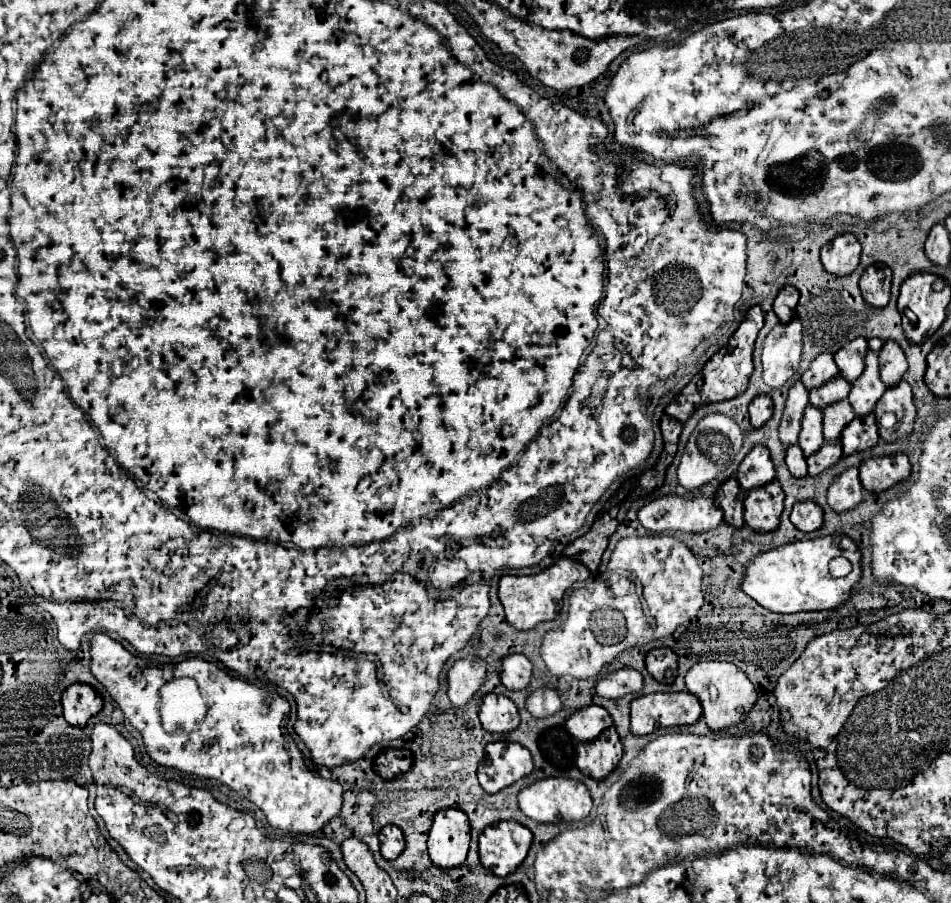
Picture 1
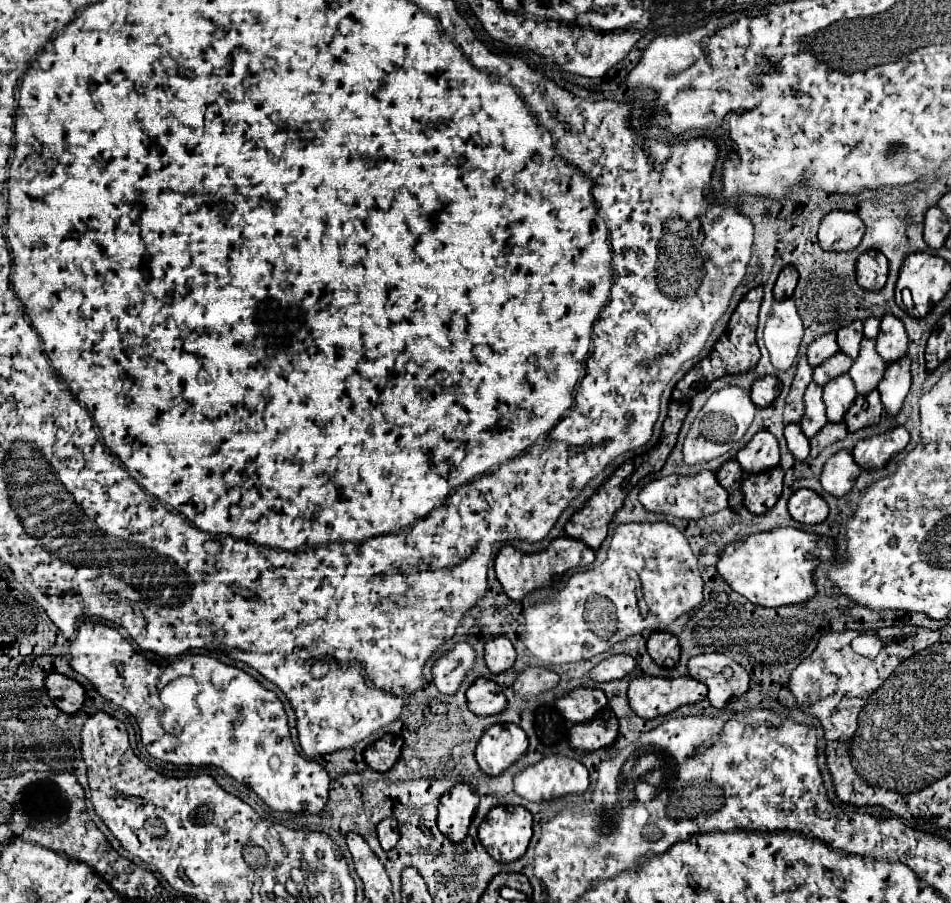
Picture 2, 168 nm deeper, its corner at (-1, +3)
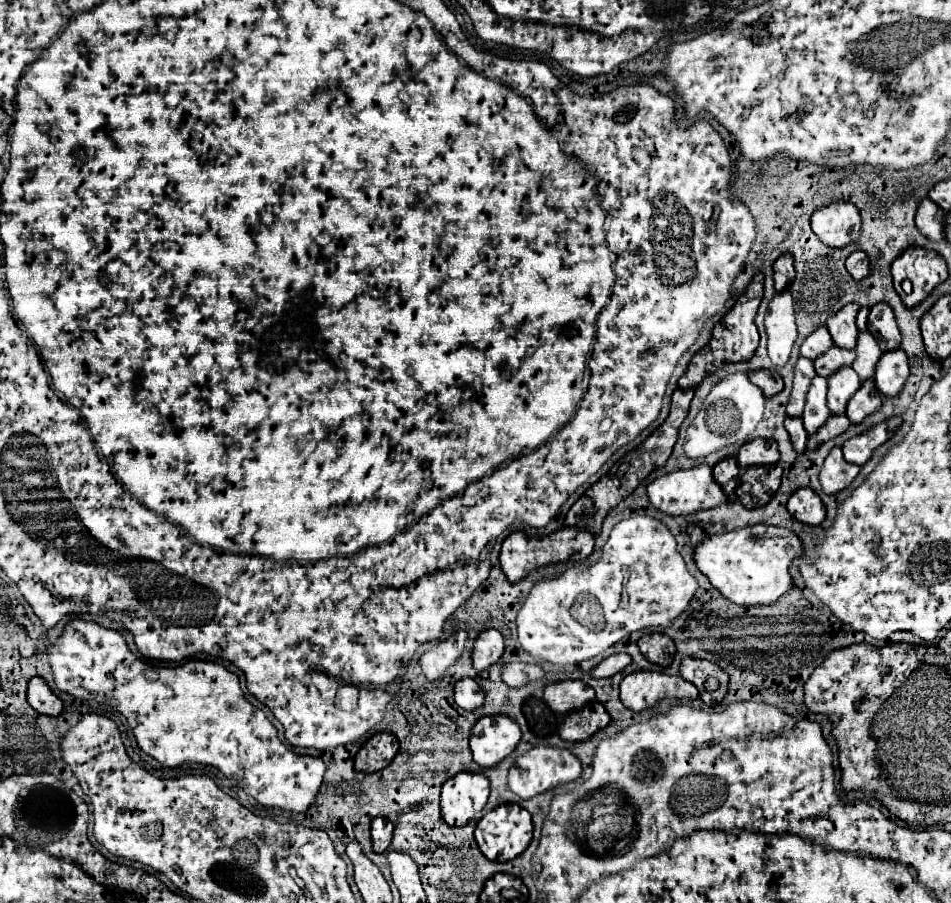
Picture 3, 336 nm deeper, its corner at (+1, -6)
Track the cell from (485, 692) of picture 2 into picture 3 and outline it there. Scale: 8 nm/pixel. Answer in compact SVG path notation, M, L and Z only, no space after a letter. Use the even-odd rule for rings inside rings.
M461 678L455 682L455 702L463 710L475 710L483 704L483 690L471 678Z

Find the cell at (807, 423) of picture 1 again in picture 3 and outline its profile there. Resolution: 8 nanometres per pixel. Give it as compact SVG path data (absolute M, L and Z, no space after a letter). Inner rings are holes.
M815 376L811 382L811 388L807 392L807 404L803 410L803 424L809 434L817 432L825 420L831 416L827 408L827 378Z

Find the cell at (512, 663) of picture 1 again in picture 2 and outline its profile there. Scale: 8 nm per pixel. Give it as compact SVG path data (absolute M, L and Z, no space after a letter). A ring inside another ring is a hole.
M507 637L491 639L485 645L485 661L487 661L487 667L495 675L511 669L515 665L515 659L517 659L517 653L515 653L515 649Z

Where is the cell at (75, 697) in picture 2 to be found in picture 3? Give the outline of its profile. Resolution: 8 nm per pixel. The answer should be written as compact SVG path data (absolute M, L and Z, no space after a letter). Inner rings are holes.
M33 676L27 684L27 702L39 712L47 716L59 716L63 710L63 702L49 690L47 682L41 676Z

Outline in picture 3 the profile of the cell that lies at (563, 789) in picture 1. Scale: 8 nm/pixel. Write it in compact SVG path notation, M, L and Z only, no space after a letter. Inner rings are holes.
M533 746L529 752L515 758L515 764L511 764L511 768L509 768L507 780L509 780L509 788L515 794L519 794L521 798L531 798L549 788L575 780L581 772L583 772L581 762L573 752L569 752L565 748L555 748L555 746Z

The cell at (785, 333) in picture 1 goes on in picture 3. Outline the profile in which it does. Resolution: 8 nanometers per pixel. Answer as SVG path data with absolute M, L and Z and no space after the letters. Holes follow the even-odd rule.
M789 290L775 292L773 300L769 302L769 312L765 316L765 328L769 334L769 358L775 366L783 366L789 360L793 342L797 338L793 298Z

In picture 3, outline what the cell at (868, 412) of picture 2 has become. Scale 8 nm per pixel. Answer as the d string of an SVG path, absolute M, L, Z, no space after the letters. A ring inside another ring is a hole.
M869 378L861 384L861 388L851 396L851 400L847 402L847 416L853 424L859 424L865 416L869 416L871 412L875 412L881 406L881 396L879 390L875 386L875 380Z

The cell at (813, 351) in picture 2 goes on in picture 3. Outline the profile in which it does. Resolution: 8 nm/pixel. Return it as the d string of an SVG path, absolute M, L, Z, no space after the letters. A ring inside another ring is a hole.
M819 326L815 328L807 338L805 342L801 344L801 354L809 360L813 360L815 356L823 354L823 350L829 350L833 346L833 340L831 340L831 334L827 330L827 326Z

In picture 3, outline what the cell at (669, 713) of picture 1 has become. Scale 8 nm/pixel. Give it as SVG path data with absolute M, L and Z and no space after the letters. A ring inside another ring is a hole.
M633 672L621 680L621 702L633 712L641 712L663 698L699 698L699 692L691 682L681 676L669 676L661 672Z

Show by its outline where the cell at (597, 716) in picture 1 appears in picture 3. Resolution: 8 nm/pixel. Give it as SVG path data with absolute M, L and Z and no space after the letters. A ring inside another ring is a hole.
M561 680L545 686L545 702L557 714L565 714L595 700L595 692L581 680Z

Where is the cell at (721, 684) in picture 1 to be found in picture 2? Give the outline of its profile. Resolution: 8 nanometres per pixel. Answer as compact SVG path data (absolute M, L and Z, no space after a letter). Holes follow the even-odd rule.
M721 653L691 657L689 677L709 687L707 699L715 709L723 709L731 699L749 691L749 673L731 657Z

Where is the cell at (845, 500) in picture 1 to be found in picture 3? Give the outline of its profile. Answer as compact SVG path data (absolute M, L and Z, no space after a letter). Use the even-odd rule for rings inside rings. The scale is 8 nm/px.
M835 446L829 456L823 462L821 474L819 474L819 482L825 494L837 494L841 492L845 486L849 486L853 482L853 478L859 474L859 466L857 464L849 464L843 458L841 446Z

